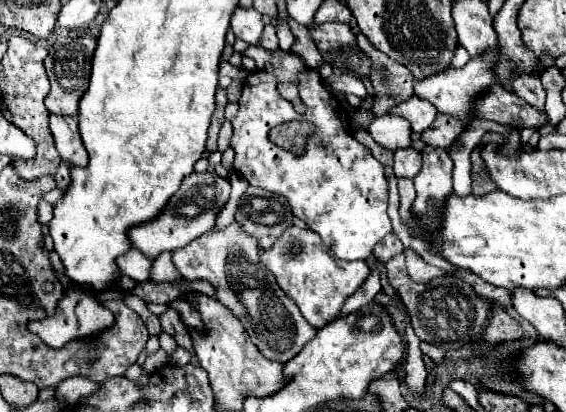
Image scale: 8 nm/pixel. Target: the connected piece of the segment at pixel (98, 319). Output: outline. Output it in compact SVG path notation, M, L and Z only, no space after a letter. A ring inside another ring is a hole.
M67 288L59 310L55 316L45 318L45 320L37 320L29 324L29 330L33 334L37 334L45 344L51 344L51 348L61 348L65 346L69 340L75 338L87 338L87 336L95 336L95 332L101 332L103 328L109 328L109 324L113 324L113 314L111 310L103 308L99 302L95 302L93 294L77 290L77 288Z

